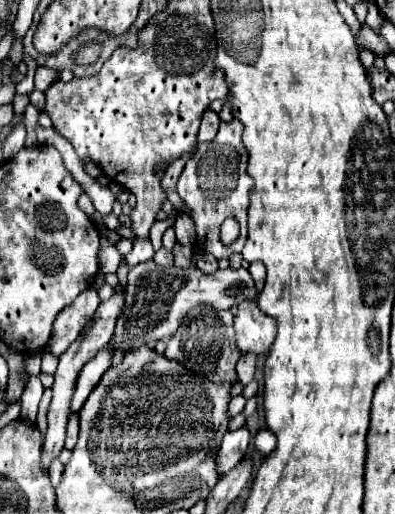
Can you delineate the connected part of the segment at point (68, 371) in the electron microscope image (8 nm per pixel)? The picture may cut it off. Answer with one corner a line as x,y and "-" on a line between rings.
111,295
109,301
101,303
97,307
97,313
93,315
93,319
85,325
85,329
81,331
81,335
71,343
71,347
59,357
59,367
53,375
55,383
53,383
53,399
51,405
47,409
47,419
49,419
49,429
47,429
47,437
45,437
45,453
41,455
41,465
43,469
49,469
49,463
59,455
59,451
63,449
63,441
65,441
65,429
67,429
67,421
71,415
71,399
75,393
75,383
79,377
79,369
97,355
97,351
101,351
113,337
113,329
115,329
115,321
119,317
123,309
123,295

